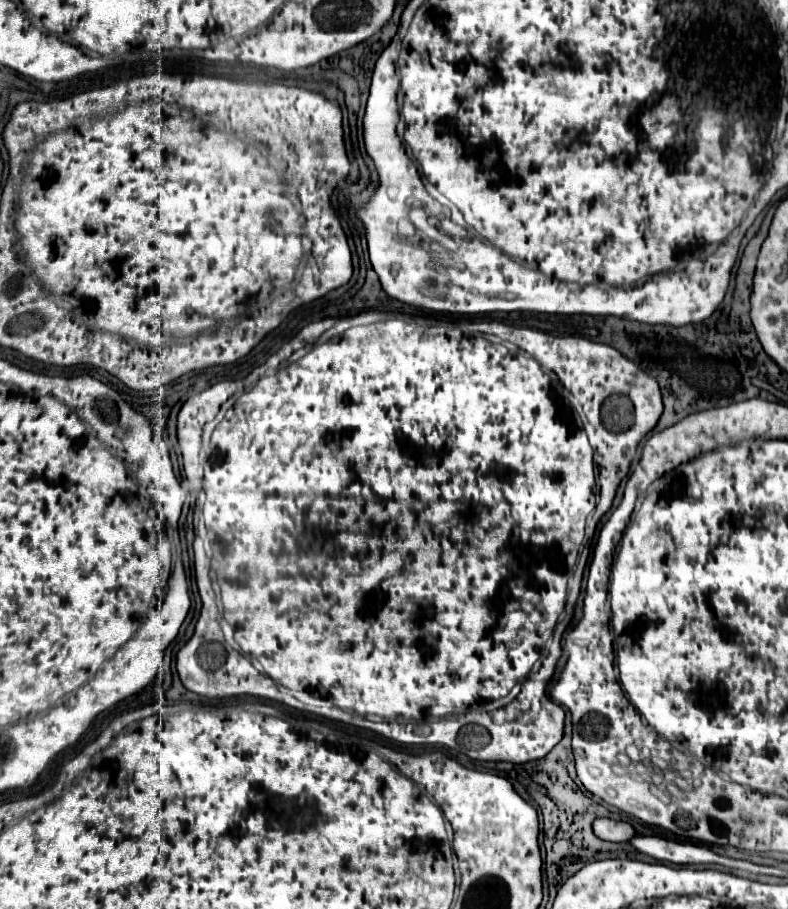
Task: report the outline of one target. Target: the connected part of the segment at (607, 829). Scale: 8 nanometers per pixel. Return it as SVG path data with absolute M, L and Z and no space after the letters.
M597 818L593 830L601 840L609 840L609 842L629 842L631 838L637 836L635 828L629 822L611 820L611 818Z

